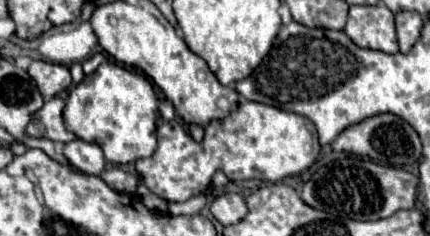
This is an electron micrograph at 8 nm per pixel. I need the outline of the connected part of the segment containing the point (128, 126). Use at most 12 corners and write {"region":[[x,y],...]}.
{"region":[[102,62],[70,92],[66,128],[112,164],[154,154],[148,78]]}

